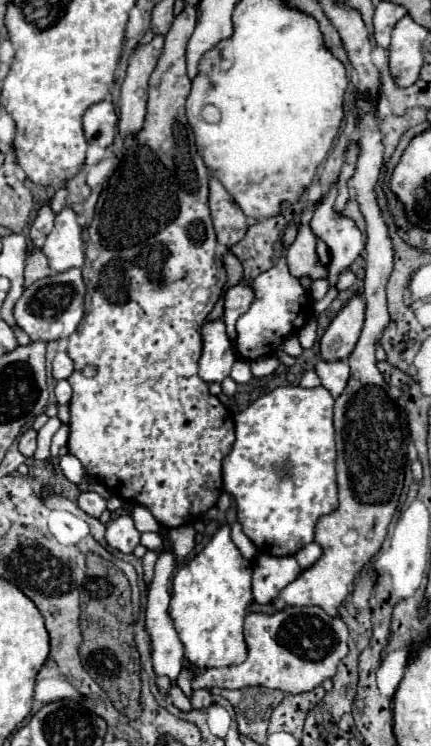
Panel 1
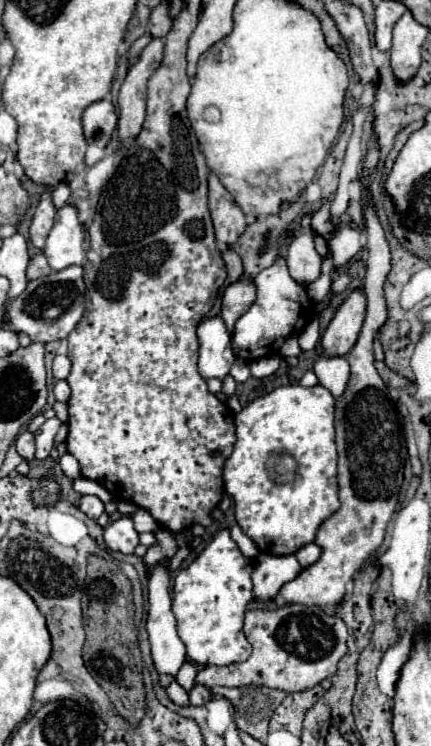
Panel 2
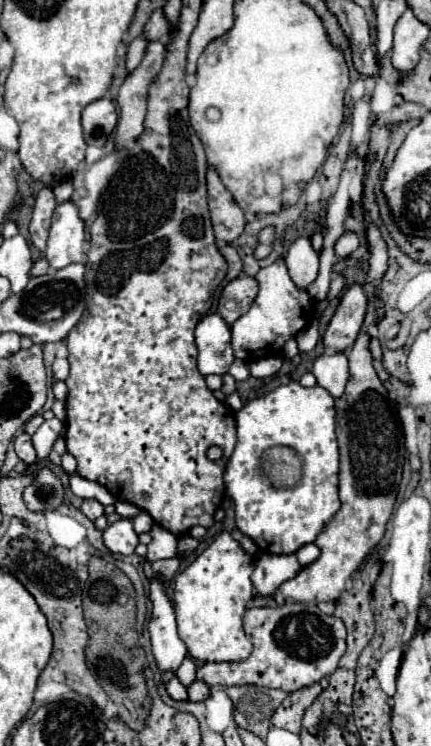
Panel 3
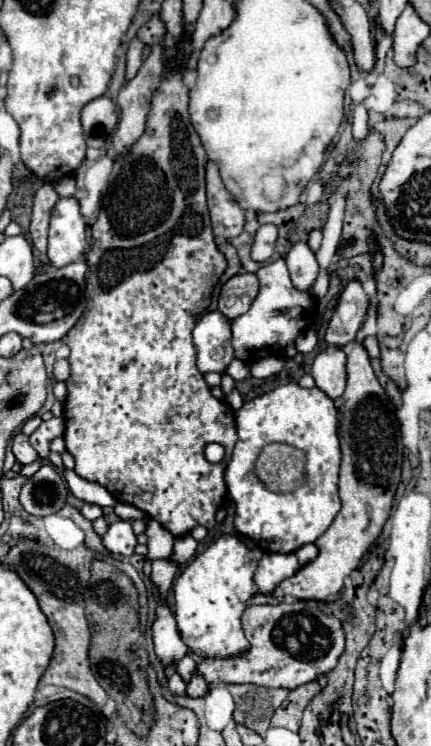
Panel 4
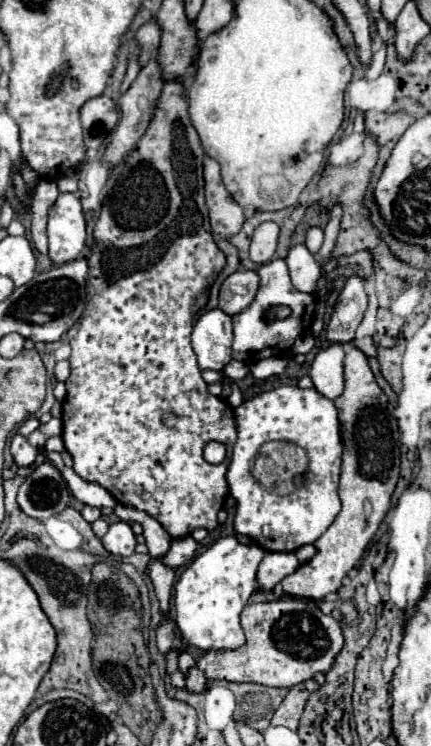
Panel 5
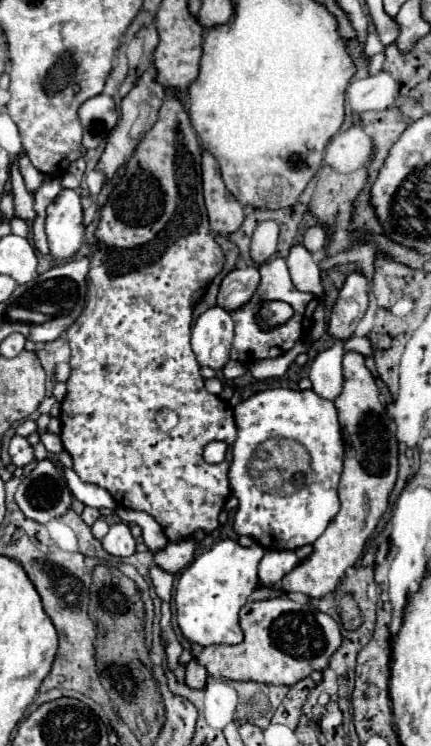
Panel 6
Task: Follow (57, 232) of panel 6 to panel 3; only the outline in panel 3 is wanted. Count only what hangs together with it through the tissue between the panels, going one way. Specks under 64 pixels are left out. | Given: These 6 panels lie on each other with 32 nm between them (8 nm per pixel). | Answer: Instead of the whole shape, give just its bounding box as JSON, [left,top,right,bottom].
[46,200,86,270]

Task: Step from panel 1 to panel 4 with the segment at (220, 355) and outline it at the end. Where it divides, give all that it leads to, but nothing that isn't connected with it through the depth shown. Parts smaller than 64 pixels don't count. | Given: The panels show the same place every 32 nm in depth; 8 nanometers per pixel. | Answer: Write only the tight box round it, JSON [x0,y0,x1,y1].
[194,312,234,372]

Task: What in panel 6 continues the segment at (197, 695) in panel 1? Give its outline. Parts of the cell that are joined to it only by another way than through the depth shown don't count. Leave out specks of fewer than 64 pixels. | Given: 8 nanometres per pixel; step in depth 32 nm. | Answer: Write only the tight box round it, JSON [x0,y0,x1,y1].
[186,658,206,688]

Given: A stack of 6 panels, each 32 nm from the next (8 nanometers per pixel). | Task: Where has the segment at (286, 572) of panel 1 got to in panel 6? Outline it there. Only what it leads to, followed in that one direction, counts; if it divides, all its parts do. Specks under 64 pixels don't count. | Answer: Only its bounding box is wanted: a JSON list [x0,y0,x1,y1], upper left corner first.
[258,550,298,586]

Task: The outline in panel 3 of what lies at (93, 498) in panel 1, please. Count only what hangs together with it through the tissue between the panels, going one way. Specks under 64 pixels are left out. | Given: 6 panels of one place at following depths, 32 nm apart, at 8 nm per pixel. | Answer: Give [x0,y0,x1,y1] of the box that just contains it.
[80,500,104,520]

